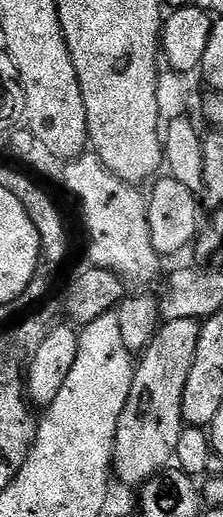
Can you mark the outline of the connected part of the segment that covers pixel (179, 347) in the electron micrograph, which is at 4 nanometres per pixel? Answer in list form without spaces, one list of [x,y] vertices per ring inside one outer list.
[[[194,318],[164,322],[135,363],[130,396],[126,400],[126,408],[122,408],[122,420],[118,420],[118,436],[112,453],[115,477],[120,477],[128,486],[133,488],[143,486],[148,479],[161,473],[175,459],[178,436],[186,425],[182,416],[182,392],[186,388],[186,380],[190,376],[190,368],[198,352],[200,327],[201,323]]]

